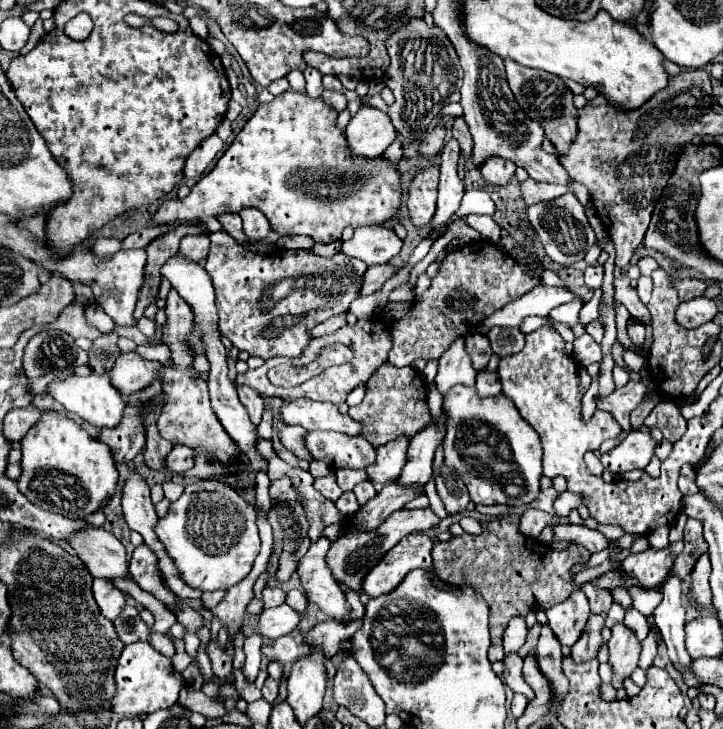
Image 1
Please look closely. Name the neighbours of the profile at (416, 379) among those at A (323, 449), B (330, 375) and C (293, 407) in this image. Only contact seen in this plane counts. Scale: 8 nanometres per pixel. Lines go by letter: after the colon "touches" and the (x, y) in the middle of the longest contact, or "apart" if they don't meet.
A: touches (368, 440)
B: touches (374, 371)
C: touches (358, 420)

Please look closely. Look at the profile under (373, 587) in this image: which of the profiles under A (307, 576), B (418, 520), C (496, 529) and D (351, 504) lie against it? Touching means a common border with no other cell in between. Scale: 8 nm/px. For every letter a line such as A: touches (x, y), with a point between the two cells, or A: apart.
A: apart
B: touches (385, 554)
C: touches (437, 570)
D: apart

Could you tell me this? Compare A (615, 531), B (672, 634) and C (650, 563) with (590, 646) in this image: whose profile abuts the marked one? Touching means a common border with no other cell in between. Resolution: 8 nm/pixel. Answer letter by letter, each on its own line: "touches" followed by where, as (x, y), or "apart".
A: apart
B: apart
C: apart

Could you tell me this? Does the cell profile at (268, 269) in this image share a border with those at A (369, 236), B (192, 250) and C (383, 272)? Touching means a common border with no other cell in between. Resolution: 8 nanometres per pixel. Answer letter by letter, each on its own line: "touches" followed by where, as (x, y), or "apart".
A: touches (355, 258)
B: touches (209, 246)
C: touches (362, 280)

